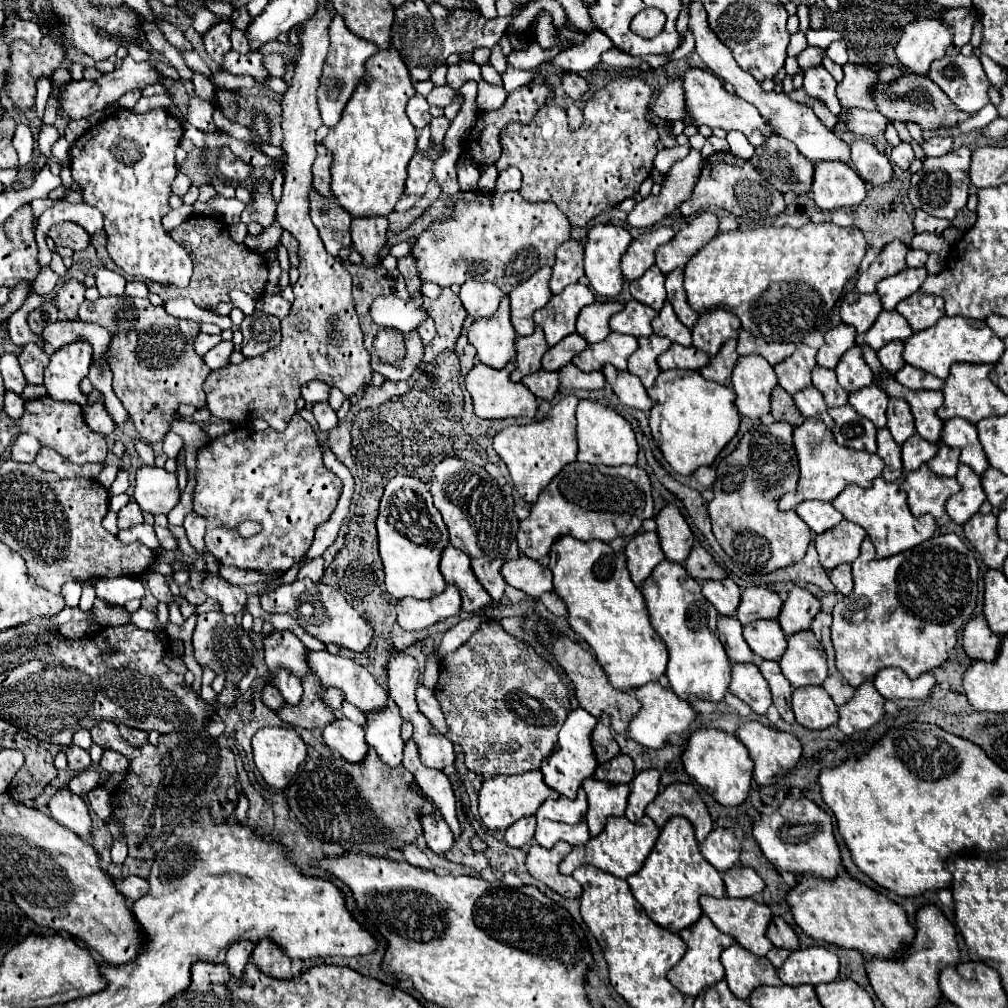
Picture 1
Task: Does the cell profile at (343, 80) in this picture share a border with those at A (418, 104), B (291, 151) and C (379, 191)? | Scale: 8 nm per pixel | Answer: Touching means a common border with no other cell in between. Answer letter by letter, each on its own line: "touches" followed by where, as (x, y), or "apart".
A: apart
B: touches (328, 38)
C: touches (355, 89)

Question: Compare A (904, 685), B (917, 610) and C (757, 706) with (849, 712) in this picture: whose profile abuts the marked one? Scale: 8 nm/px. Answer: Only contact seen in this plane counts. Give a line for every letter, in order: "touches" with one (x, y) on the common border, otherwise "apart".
A: touches (878, 691)
B: touches (863, 682)
C: apart

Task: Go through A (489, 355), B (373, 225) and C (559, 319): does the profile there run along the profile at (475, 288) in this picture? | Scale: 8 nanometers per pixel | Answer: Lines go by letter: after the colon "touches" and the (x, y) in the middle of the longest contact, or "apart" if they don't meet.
A: touches (494, 312)
B: apart
C: apart

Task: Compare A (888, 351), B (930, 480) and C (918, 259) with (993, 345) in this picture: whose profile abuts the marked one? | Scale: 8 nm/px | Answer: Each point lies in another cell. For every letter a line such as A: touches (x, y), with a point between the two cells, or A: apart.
A: touches (902, 353)
B: apart
C: apart

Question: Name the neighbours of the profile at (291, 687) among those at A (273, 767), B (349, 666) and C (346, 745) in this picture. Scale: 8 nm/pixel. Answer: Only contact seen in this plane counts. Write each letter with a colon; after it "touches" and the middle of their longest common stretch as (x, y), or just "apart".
A: apart
B: apart
C: apart

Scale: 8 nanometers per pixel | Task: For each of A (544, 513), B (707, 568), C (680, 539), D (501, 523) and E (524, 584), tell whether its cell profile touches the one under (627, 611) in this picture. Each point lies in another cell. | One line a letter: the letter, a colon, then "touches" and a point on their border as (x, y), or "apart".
A: touches (575, 538)
B: apart
C: apart
D: apart
E: touches (551, 574)

